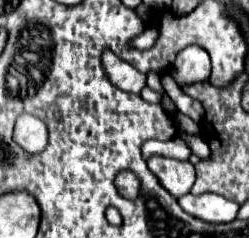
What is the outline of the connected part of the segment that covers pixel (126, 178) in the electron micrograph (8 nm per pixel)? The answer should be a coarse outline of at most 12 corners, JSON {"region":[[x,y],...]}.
{"region":[[130,171],[115,179],[119,193],[126,199],[139,196],[140,180]]}

